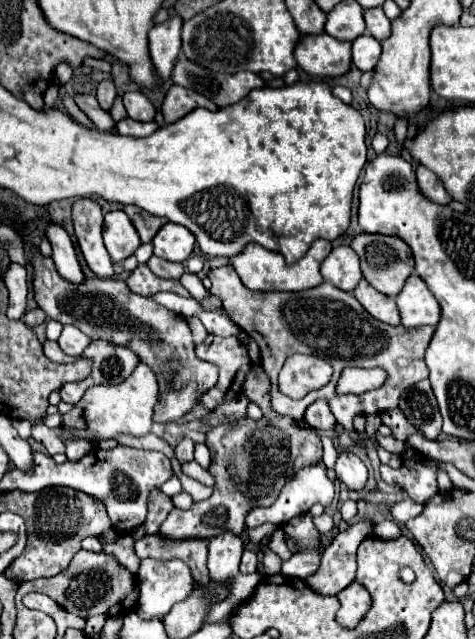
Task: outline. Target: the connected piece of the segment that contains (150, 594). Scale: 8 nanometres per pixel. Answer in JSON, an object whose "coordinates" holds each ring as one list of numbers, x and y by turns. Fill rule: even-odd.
{"coordinates":[[146,558,146,560,142,560,136,578,138,578,138,590,140,590,140,610,138,610,138,616,142,616,146,620,150,620,150,618,156,620,160,616,168,614,170,608,176,602,186,600,190,596,190,592,194,590,194,580,192,580,190,568,188,568,188,564,179,559,158,562,156,559]]}

